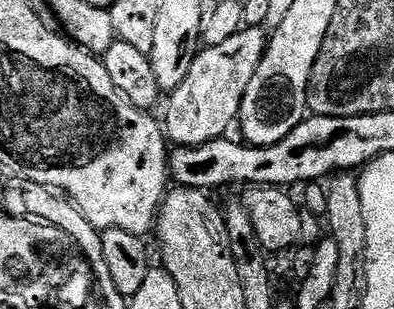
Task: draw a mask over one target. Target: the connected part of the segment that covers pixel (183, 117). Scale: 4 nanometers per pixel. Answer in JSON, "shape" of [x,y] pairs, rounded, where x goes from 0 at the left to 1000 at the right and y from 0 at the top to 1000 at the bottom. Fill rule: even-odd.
{"shape":[[[617,87],[604,107],[574,126],[571,139],[548,149],[508,155],[495,175],[490,204],[480,217],[480,243],[431,304],[434,330],[424,340],[424,405],[419,392],[419,430],[442,466],[454,476],[487,469],[518,469],[533,456],[553,456],[569,440],[576,414],[599,401],[607,350],[617,330],[622,294],[632,282],[632,256],[652,230],[662,204],[668,172],[678,159],[680,110],[665,91]]]}

